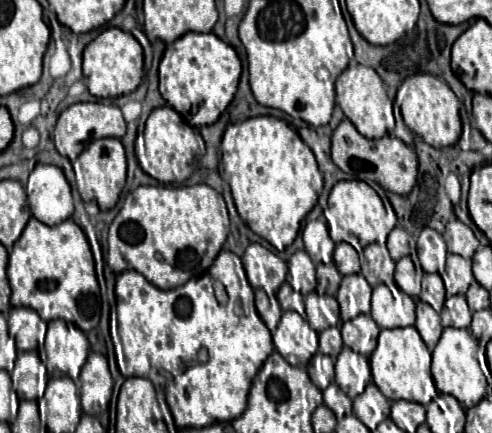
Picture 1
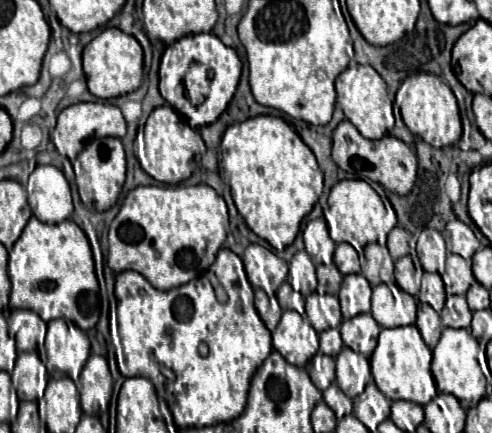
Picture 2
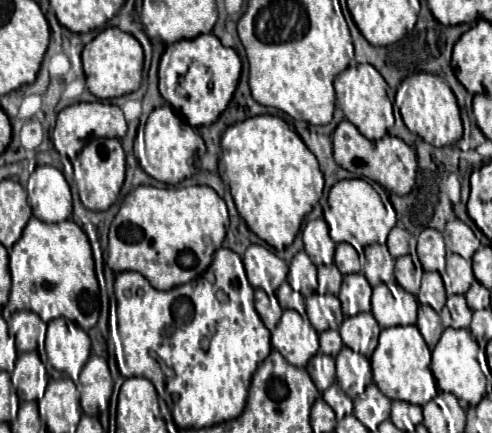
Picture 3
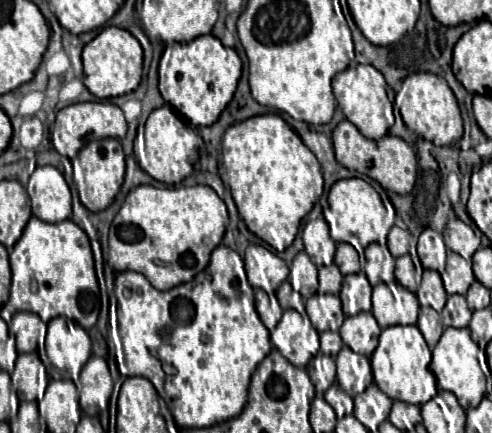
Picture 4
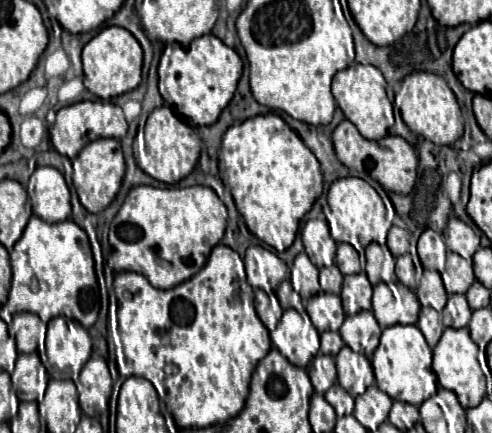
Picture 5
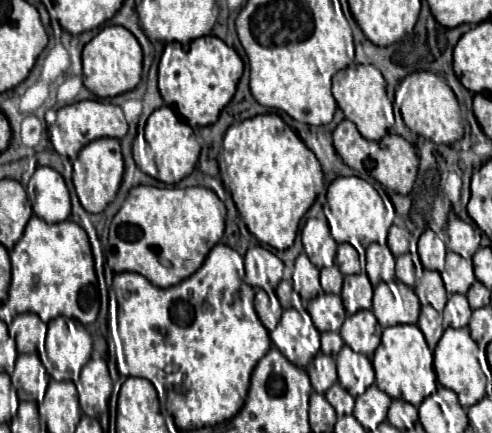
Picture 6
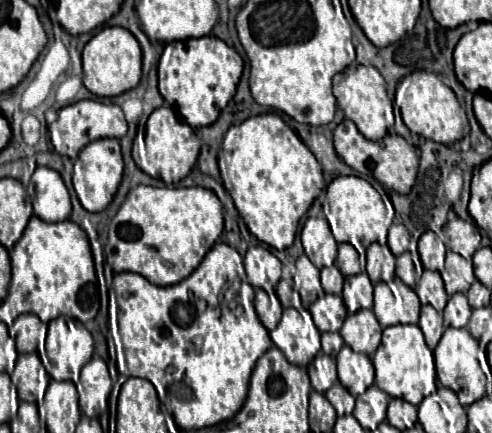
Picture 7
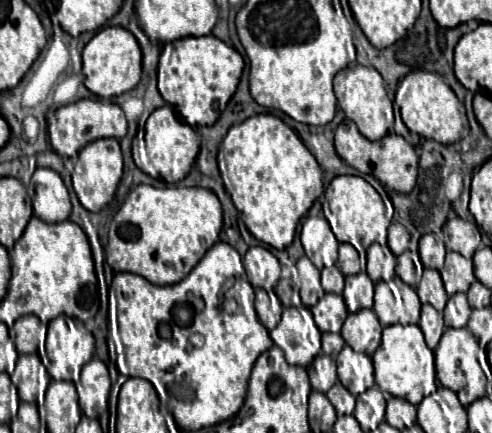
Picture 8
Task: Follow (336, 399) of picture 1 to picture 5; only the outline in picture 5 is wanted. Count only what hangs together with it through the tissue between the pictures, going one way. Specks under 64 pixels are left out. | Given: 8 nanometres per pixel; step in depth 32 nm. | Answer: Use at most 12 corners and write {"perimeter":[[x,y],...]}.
{"perimeter":[[340,384],[324,394],[338,416],[352,414],[354,398]]}

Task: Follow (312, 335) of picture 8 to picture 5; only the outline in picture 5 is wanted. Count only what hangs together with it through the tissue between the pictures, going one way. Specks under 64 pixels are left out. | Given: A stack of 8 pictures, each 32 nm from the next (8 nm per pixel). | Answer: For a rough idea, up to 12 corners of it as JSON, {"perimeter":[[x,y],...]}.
{"perimeter":[[292,310],[270,332],[276,346],[300,368],[320,350],[312,322]]}

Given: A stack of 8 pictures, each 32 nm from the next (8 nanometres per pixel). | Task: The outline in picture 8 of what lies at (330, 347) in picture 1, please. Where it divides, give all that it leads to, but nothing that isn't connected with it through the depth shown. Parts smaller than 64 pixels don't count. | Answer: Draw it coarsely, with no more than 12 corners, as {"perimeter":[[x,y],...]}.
{"perimeter":[[322,334],[322,352],[336,358],[344,348],[340,334]]}

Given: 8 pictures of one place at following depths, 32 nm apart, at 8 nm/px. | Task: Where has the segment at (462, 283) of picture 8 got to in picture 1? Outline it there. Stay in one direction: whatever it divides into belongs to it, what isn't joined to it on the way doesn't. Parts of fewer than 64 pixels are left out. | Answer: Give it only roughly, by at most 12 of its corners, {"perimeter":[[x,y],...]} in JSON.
{"perimeter":[[448,254],[448,294],[466,294],[472,261]]}

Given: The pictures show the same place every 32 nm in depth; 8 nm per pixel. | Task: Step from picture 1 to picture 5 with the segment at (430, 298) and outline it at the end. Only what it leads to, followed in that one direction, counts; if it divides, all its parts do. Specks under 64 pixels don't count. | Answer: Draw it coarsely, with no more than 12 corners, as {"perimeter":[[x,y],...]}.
{"perimeter":[[424,270],[416,295],[421,306],[442,312],[446,290],[441,275]]}

